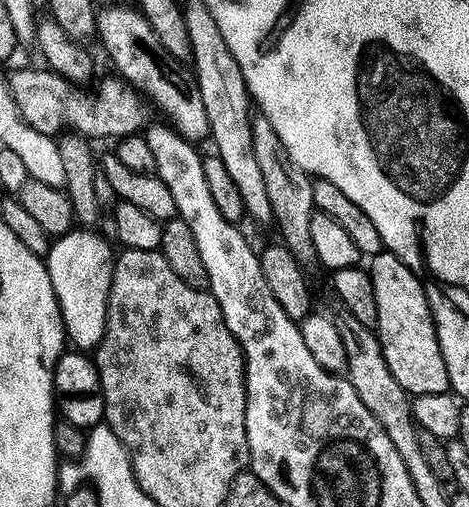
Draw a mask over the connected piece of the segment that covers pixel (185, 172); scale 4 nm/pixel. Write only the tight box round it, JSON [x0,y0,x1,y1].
[145,131,259,309]

